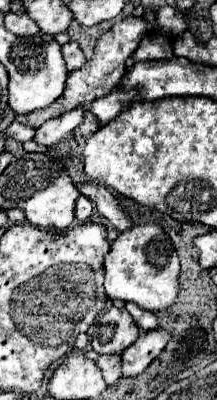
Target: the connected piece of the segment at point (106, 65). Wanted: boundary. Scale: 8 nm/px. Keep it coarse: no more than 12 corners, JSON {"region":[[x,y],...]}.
{"region":[[126,16],[104,32],[94,56],[68,74],[50,108],[16,116],[42,126],[80,104],[116,90],[126,58],[150,30]]}

